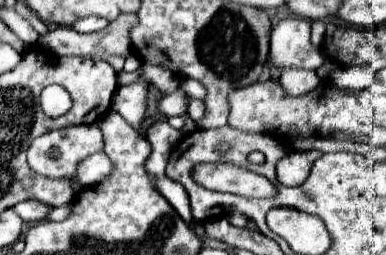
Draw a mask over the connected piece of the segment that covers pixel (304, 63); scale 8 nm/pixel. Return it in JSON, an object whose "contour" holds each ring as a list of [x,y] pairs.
{"contour":[[[288,16],[284,18],[270,36],[270,58],[274,64],[286,68],[286,66],[296,66],[296,68],[306,68],[306,70],[318,70],[324,64],[324,56],[320,50],[316,50],[310,44],[310,22],[306,18],[294,18]]]}

